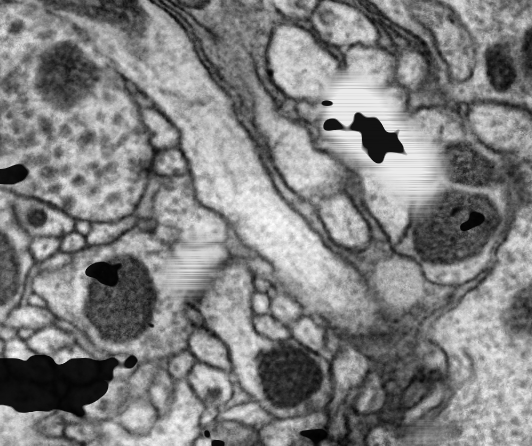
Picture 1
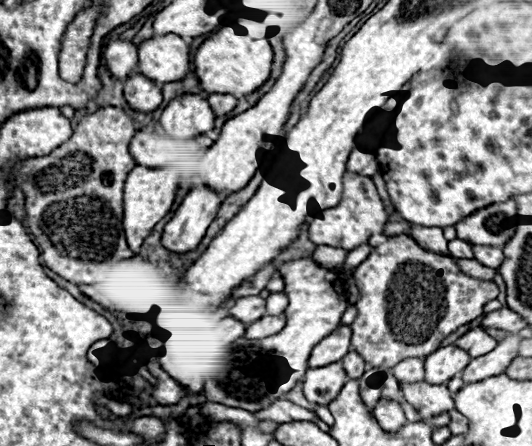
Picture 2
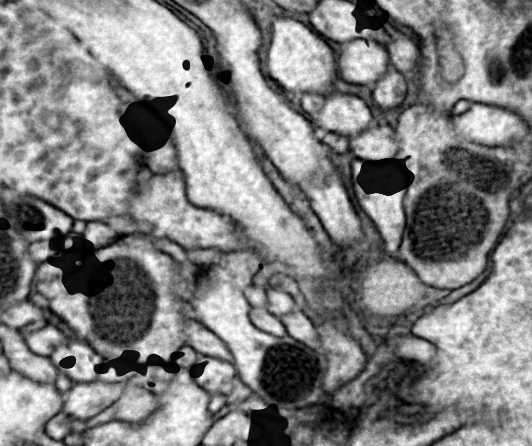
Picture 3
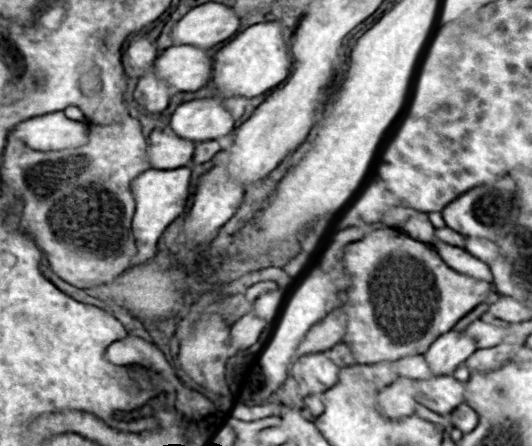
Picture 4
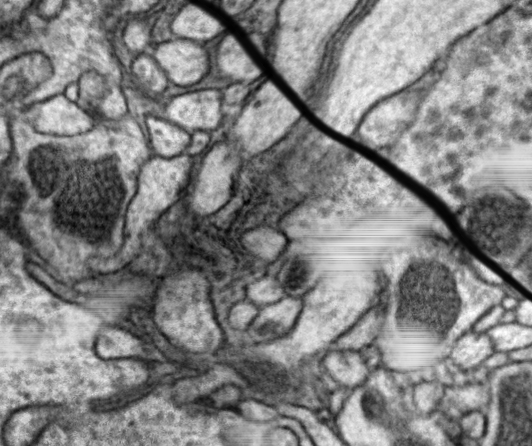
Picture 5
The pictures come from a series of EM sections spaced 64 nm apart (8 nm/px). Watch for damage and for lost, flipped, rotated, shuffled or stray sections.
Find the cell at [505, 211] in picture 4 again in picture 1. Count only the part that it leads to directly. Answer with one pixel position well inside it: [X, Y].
[39, 220]

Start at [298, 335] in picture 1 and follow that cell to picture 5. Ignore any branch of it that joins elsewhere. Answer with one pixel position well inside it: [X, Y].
[244, 310]

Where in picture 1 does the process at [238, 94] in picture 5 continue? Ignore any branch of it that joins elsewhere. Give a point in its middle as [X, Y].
[312, 113]

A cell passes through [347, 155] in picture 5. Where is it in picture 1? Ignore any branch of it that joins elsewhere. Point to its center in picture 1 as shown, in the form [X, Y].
[174, 205]

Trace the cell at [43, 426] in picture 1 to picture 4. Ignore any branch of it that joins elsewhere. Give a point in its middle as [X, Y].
[464, 418]

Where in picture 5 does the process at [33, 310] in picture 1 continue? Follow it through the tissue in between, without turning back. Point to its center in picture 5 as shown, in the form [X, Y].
[530, 312]

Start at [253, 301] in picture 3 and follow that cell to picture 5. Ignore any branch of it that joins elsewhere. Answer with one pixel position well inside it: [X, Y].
[300, 275]

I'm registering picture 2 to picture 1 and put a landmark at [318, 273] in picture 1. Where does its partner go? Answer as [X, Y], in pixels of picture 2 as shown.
[211, 279]

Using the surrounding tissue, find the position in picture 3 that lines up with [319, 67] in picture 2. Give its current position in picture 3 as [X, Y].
[223, 59]

